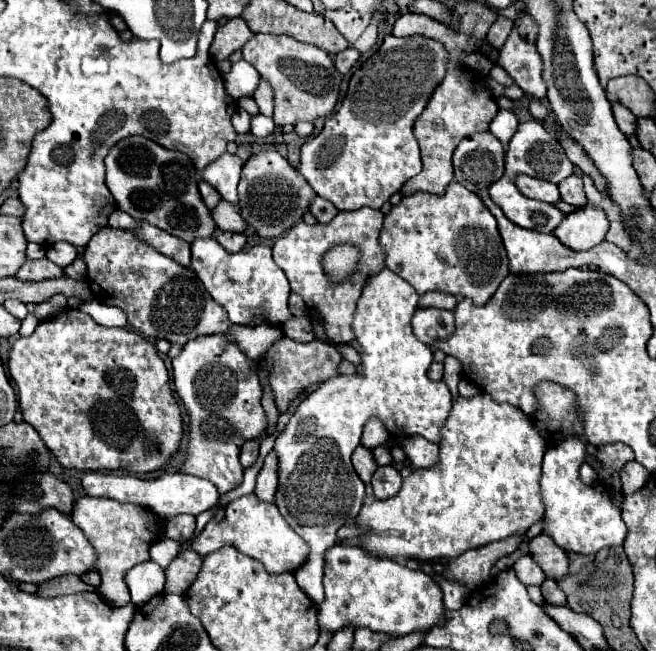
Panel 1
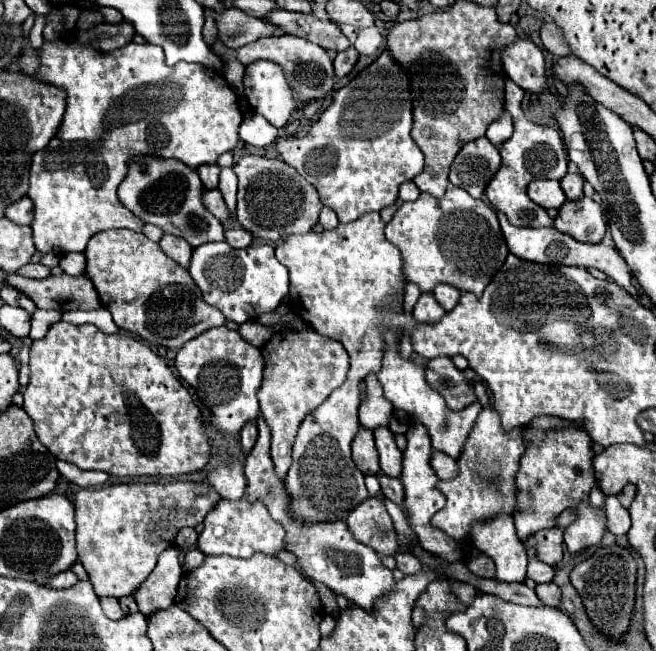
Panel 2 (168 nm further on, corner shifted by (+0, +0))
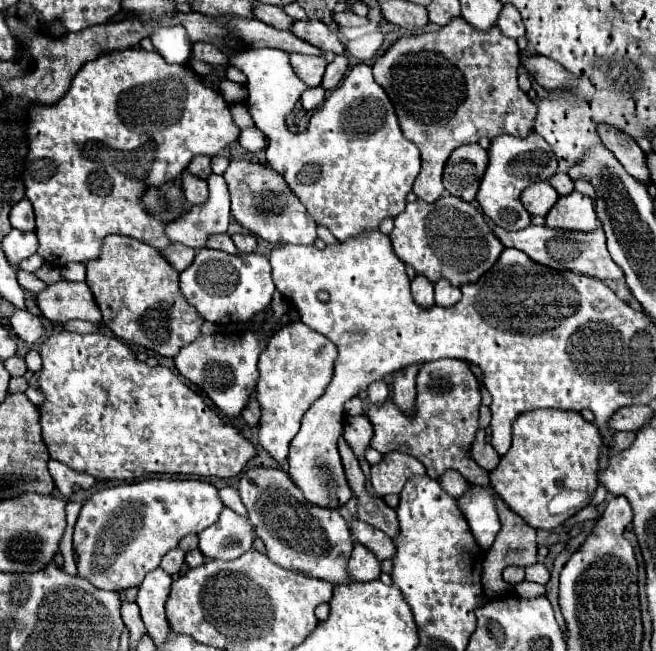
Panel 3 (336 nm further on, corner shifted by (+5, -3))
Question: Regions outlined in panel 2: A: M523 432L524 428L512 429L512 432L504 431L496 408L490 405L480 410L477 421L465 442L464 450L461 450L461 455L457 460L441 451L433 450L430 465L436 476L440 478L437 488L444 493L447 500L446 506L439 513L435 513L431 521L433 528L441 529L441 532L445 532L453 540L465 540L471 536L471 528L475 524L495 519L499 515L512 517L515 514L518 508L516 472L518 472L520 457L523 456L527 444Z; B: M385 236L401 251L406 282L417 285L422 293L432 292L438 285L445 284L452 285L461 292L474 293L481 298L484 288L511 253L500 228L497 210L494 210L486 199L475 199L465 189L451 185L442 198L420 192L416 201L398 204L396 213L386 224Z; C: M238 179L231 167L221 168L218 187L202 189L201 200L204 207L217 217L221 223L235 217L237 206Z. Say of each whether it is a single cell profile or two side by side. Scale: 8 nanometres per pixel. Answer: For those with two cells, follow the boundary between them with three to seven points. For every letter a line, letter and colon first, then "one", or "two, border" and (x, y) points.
A: two, border (457, 460), (456, 475), (450, 479), (440, 480)
B: one
C: two, border (217, 188), (225, 203), (225, 207), (231, 215)

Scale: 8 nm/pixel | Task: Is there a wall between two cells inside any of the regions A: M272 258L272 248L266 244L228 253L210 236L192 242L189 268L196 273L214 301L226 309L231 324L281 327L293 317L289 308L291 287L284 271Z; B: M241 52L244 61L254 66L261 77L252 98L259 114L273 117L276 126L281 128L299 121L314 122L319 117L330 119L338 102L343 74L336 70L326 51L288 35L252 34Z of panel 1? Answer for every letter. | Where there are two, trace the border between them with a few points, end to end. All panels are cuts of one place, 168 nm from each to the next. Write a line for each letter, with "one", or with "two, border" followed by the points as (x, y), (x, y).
A: one
B: two, border (261, 80), (264, 80), (272, 89), (273, 116)

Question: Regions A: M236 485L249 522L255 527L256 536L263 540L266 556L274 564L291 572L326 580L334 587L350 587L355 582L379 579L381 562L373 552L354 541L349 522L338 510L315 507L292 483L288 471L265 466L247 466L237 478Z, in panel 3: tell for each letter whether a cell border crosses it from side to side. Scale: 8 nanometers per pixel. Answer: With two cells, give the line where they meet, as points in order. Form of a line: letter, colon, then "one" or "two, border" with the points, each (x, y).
A: two, border (355, 542), (347, 562), (348, 575), (352, 581)

